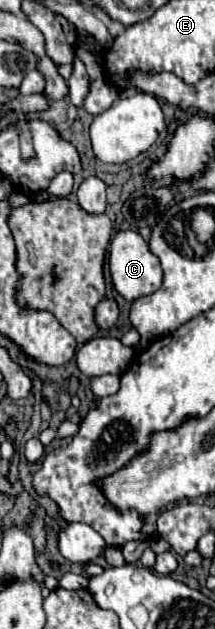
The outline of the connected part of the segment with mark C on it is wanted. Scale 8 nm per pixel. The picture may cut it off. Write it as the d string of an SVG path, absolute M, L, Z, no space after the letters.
M122 230L118 232L110 242L110 276L114 282L114 288L120 296L124 296L128 302L152 294L162 286L162 268L160 260L150 252L146 240L134 232L134 230Z

